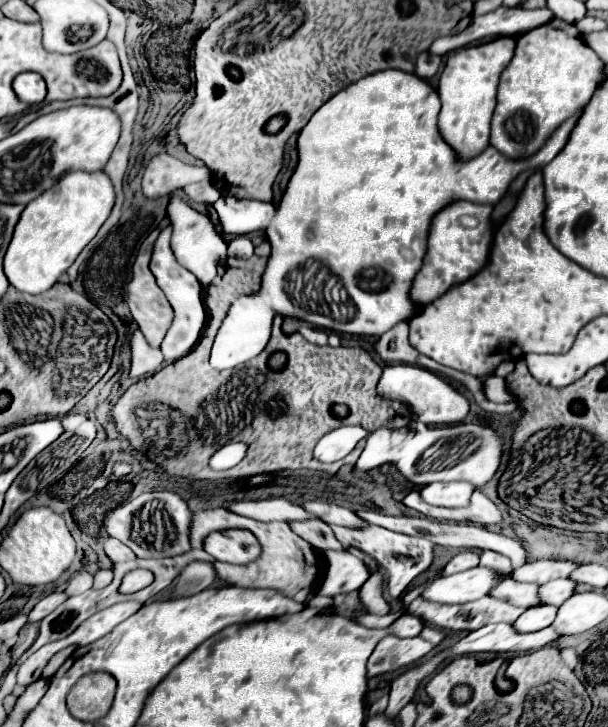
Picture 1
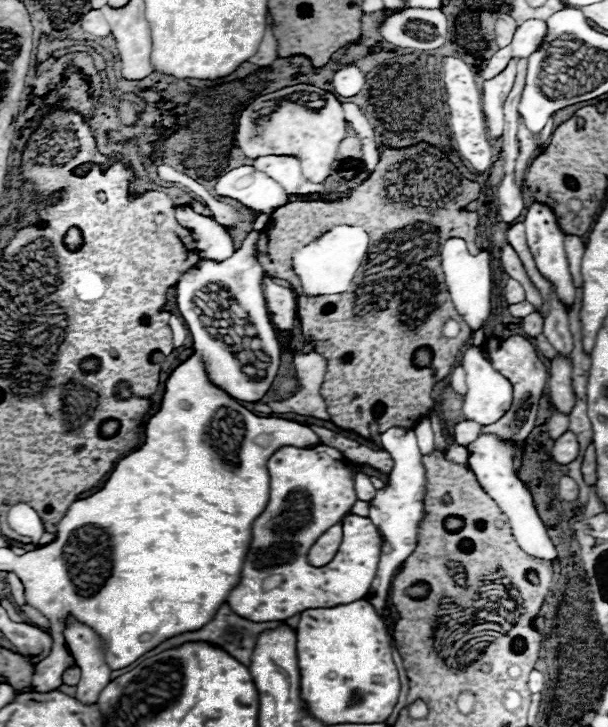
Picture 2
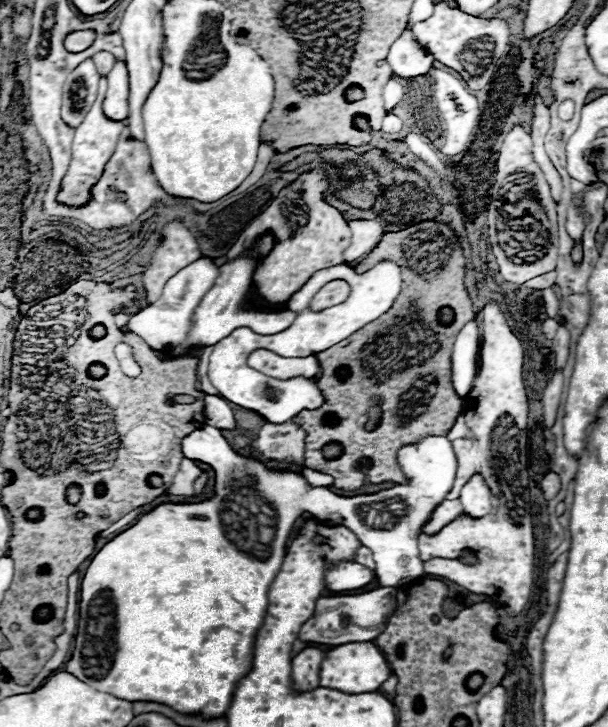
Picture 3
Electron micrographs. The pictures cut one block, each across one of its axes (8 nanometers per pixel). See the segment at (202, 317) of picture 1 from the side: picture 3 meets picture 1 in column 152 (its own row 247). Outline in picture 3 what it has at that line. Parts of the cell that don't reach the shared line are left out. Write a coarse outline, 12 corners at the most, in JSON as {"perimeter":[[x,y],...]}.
{"perimeter":[[276,244],[254,248],[220,266],[212,292],[194,312],[188,348],[214,346],[234,328],[276,334],[292,310],[246,306],[258,256]]}

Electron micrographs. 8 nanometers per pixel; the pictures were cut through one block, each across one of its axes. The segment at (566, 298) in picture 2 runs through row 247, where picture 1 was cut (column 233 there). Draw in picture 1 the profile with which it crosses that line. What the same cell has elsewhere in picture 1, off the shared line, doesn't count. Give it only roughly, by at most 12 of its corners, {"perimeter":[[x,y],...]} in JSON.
{"perimeter":[[220,530],[204,538],[204,552],[228,564],[248,564],[262,546],[248,530]]}

